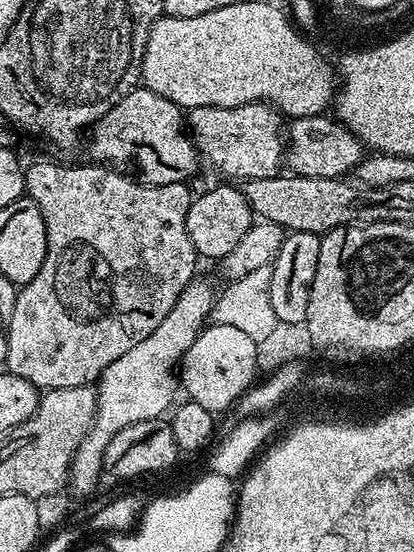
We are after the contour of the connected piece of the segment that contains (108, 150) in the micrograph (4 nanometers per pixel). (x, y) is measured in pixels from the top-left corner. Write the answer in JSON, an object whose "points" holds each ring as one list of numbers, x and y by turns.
{"points":[[136,87,125,99,117,102,90,130,91,157,95,163,119,163,115,161,135,161,139,168,138,176,148,185,168,185,169,183,190,182,190,177,201,166,201,158,194,141,185,132,185,113,177,103,157,95,152,89]]}

